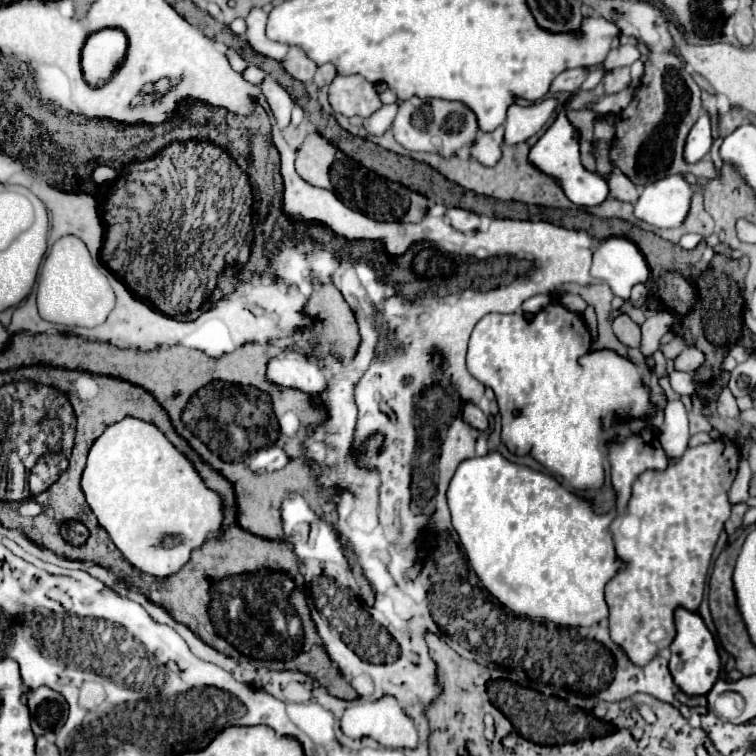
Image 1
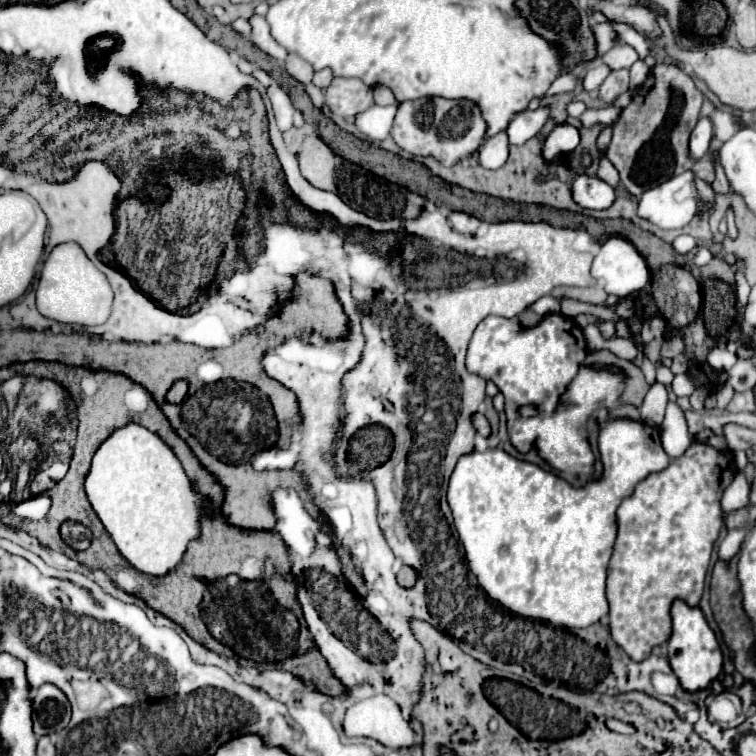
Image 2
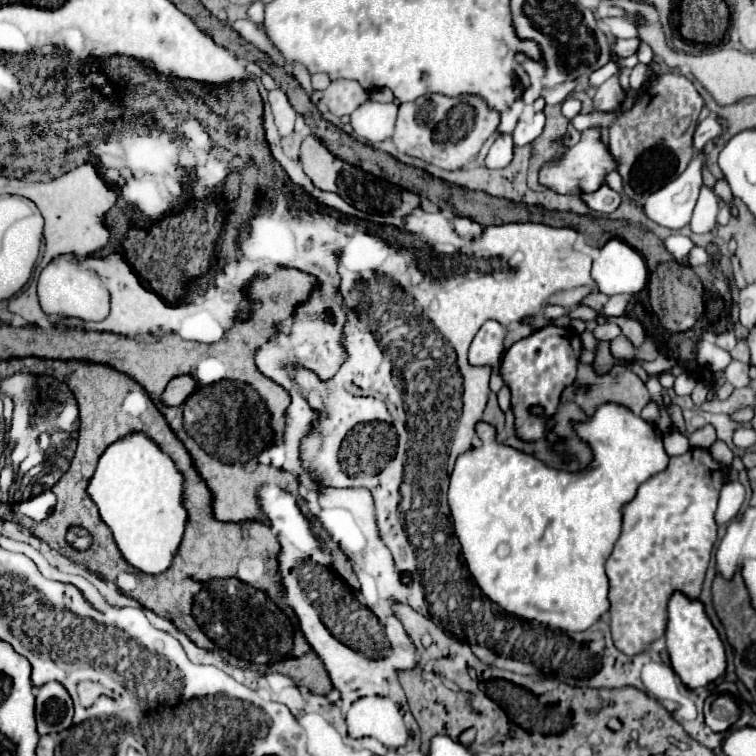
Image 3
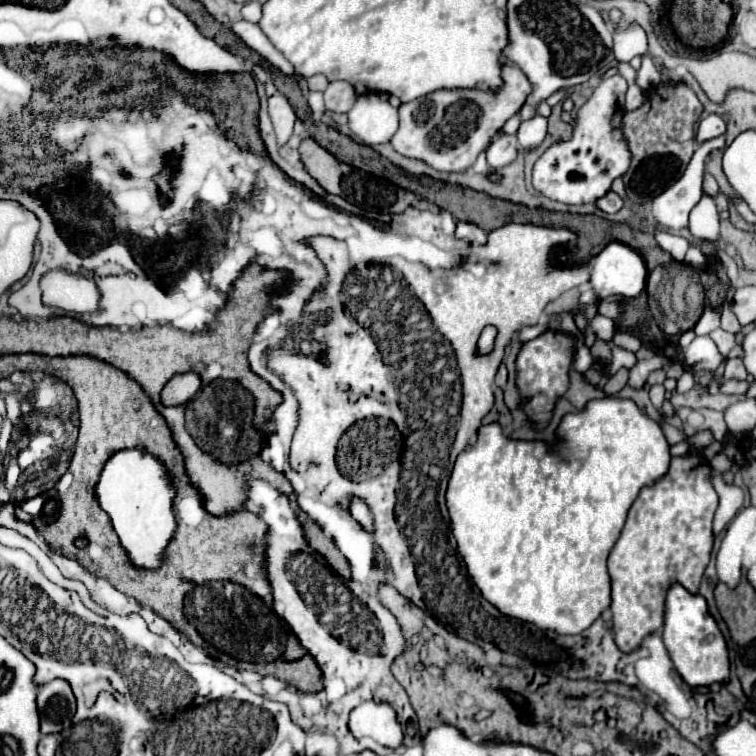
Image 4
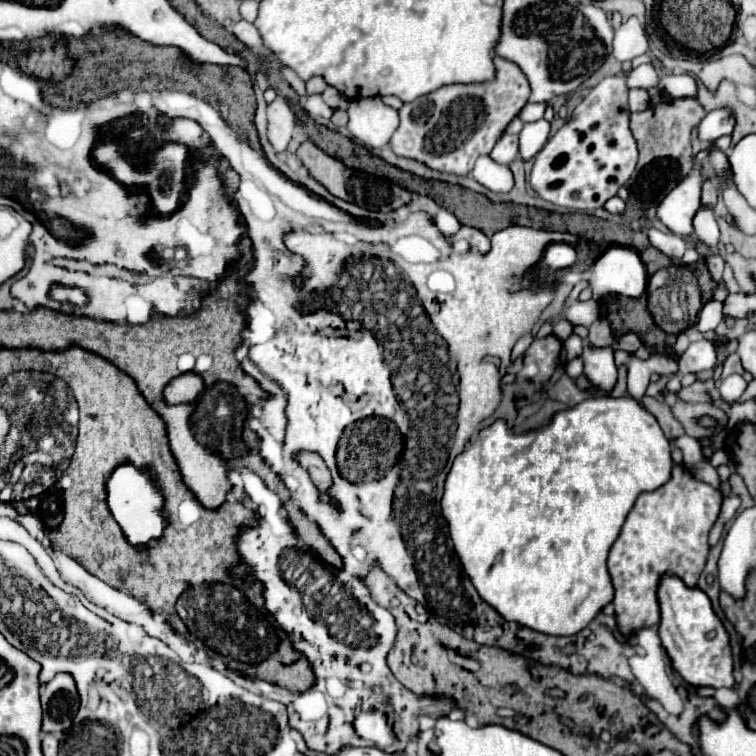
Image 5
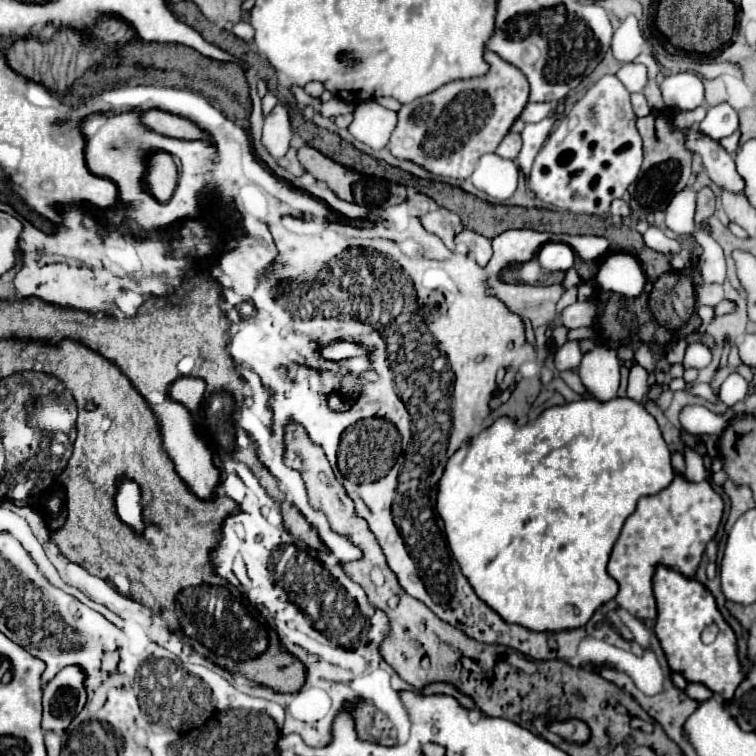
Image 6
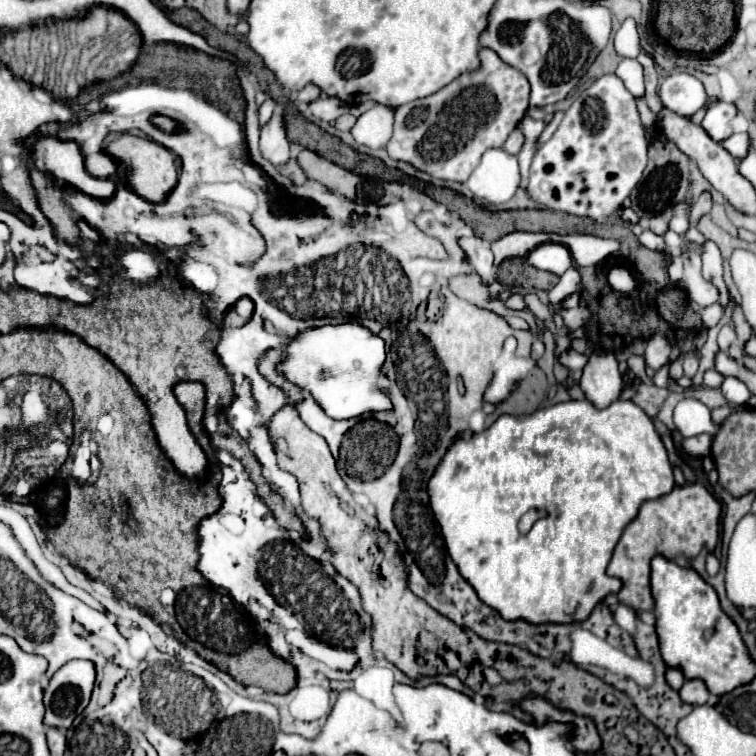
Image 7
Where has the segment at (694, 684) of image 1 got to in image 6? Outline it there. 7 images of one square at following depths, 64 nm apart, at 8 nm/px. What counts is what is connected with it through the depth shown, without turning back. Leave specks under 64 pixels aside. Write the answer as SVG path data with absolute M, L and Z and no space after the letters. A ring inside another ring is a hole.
M658 566L654 574L654 596L658 602L656 636L664 648L670 668L674 672L680 672L688 682L700 682L712 692L718 692L730 700L744 676L736 654L734 632L718 612L712 594L698 580L688 580L672 568ZM710 624L716 624L720 632L716 636L716 642L704 644L700 640L700 634Z

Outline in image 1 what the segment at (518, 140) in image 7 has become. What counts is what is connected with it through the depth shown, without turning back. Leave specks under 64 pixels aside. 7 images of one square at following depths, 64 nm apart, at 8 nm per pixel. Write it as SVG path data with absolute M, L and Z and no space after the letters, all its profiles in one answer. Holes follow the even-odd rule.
M498 126L498 130L492 130L490 134L478 134L478 138L468 146L470 156L482 162L484 166L494 166L502 154L500 152L502 134L504 134L504 126Z

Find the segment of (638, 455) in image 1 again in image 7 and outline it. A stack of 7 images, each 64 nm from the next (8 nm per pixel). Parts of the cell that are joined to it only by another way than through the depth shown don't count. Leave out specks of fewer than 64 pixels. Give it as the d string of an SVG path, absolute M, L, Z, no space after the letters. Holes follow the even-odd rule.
M622 398L614 400L610 406L606 406L602 410L596 408L588 400L568 400L562 404L542 408L530 416L524 416L524 418L500 416L484 432L472 434L470 438L462 438L462 436L456 438L452 448L444 454L432 480L428 482L432 512L440 524L440 530L442 530L442 536L446 542L446 550L448 550L450 558L456 562L460 574L470 582L470 586L474 586L478 598L482 598L482 602L486 602L490 608L498 610L498 614L502 614L502 618L506 618L510 622L514 622L514 620L534 622L534 626L546 624L546 622L554 622L554 624L584 622L606 596L618 594L622 588L622 582L618 578L608 576L606 566L612 558L612 550L614 550L622 530L638 514L638 508L642 502L660 498L662 494L670 492L672 488L674 488L672 466L668 462L666 448L660 440L660 434L654 428L652 418L640 406L636 406L632 400L622 400ZM528 510L544 510L544 512L548 512L548 518L538 518L528 534L520 534L518 522Z

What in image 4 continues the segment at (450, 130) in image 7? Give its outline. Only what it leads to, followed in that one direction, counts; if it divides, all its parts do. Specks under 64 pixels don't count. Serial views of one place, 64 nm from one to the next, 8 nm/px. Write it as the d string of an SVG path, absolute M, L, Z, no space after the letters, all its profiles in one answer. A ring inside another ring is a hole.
M514 64L502 68L504 86L496 94L482 90L436 90L418 100L400 106L400 128L392 136L392 146L398 154L418 158L428 166L444 172L468 170L476 156L488 146L504 122L522 108L532 86L524 72Z

